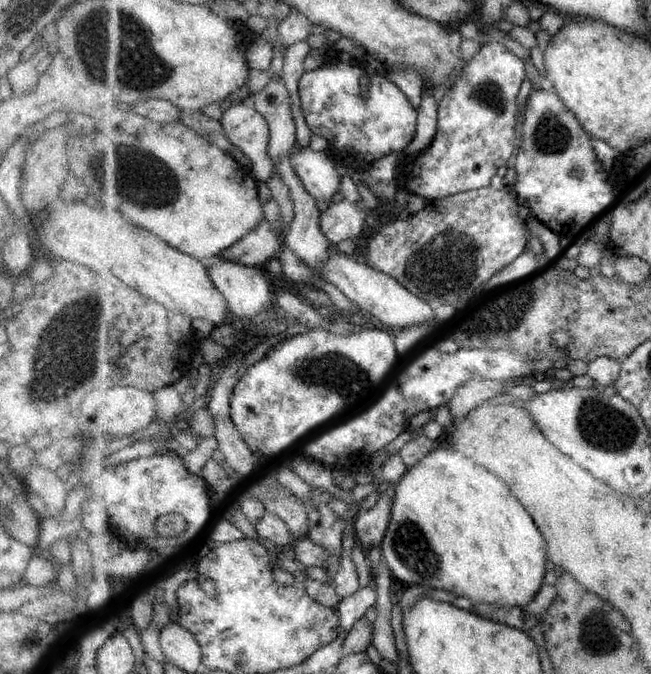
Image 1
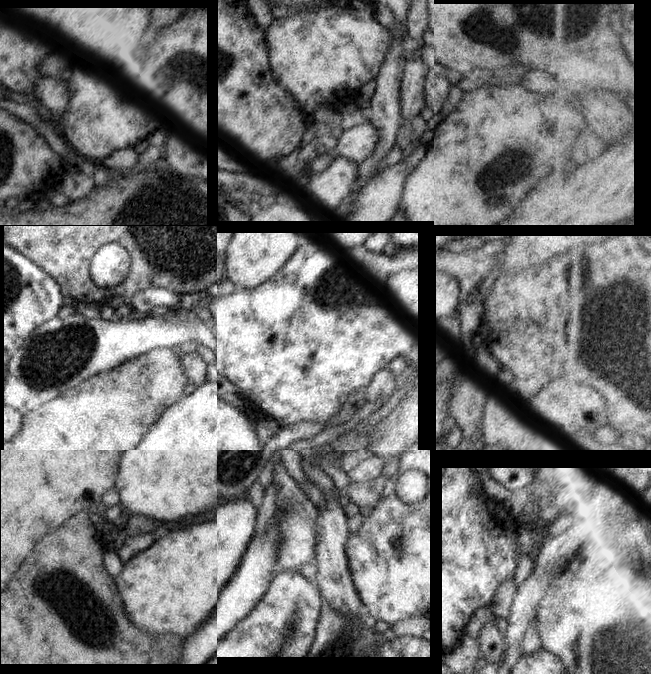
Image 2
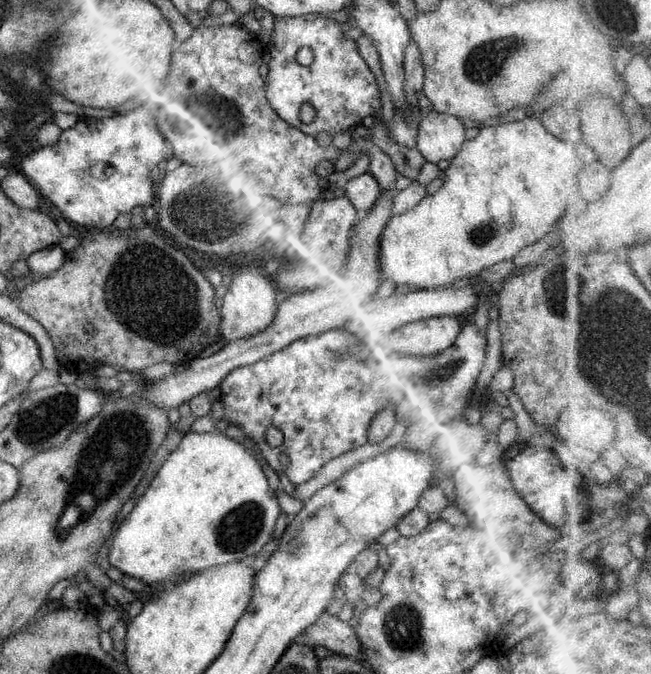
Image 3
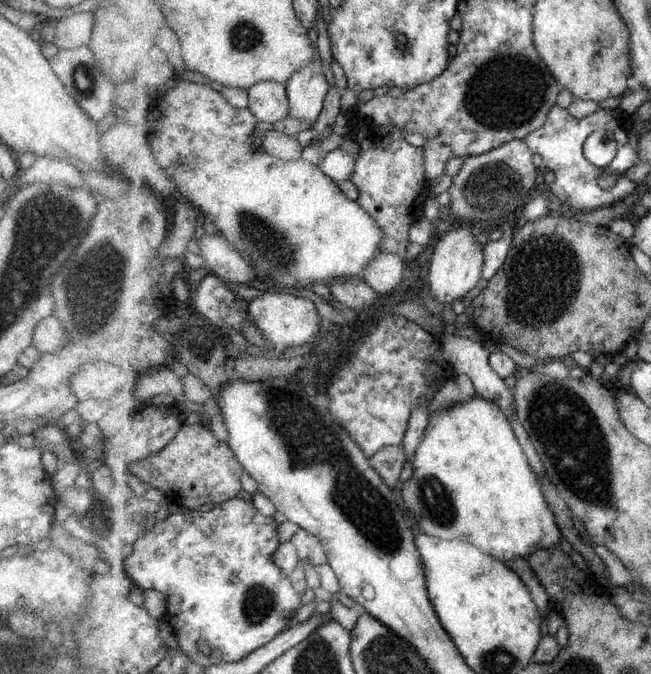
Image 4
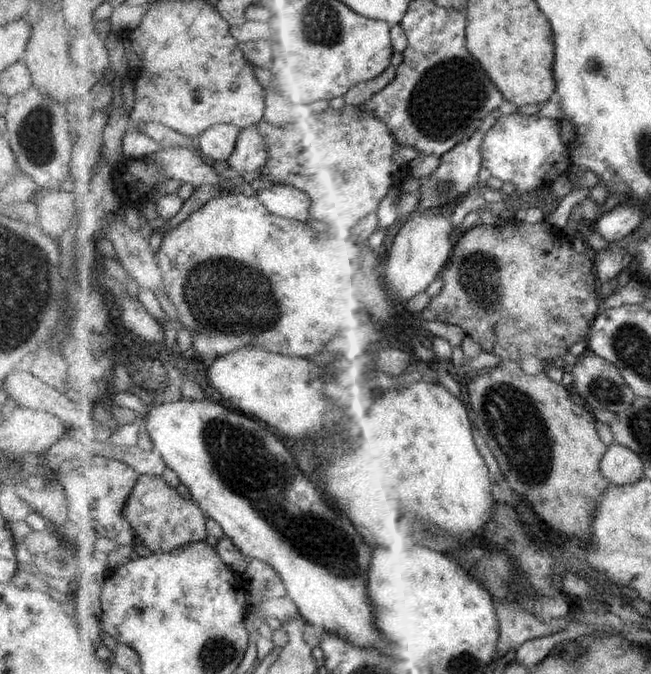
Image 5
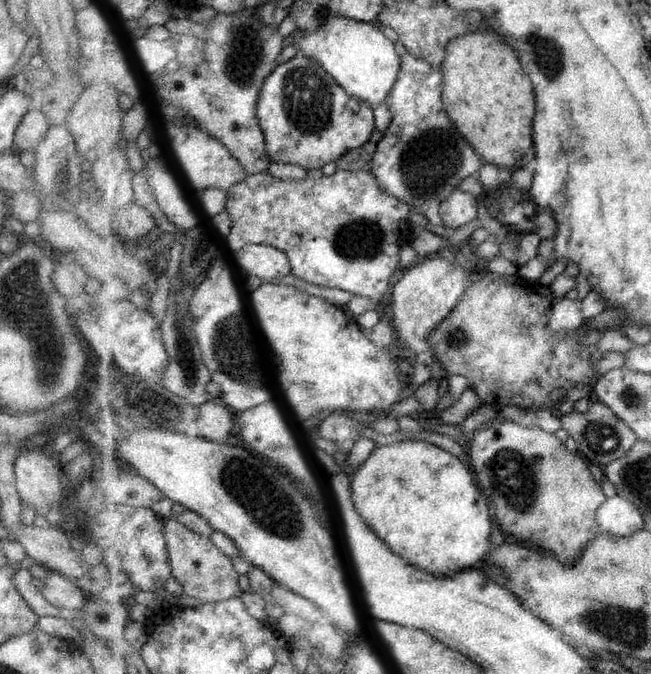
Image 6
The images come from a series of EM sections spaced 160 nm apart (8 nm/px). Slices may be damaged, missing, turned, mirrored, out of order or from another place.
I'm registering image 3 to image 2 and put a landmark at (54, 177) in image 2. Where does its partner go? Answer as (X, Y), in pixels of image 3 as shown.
(44, 243)

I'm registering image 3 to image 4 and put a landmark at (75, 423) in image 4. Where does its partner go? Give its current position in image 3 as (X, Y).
(620, 470)

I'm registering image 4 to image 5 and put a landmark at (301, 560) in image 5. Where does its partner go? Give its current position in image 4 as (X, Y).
(335, 523)

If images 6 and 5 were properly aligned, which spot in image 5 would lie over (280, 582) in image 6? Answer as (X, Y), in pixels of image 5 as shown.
(242, 537)

